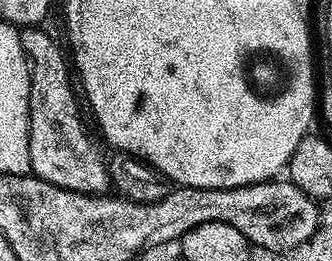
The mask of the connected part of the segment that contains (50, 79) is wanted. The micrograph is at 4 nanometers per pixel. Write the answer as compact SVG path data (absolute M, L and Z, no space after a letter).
M41 26L20 29L21 45L29 57L29 149L31 173L72 192L105 194L110 191L106 157L89 141L89 132L77 114L69 82L67 56Z

